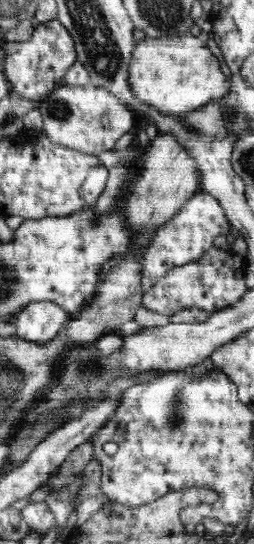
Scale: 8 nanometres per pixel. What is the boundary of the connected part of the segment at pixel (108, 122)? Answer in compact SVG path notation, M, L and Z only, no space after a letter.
M92 84L82 86L63 85L40 100L38 107L44 120L43 131L50 141L77 152L99 155L112 151L116 141L132 130L134 112L122 104L118 97L104 88Z

